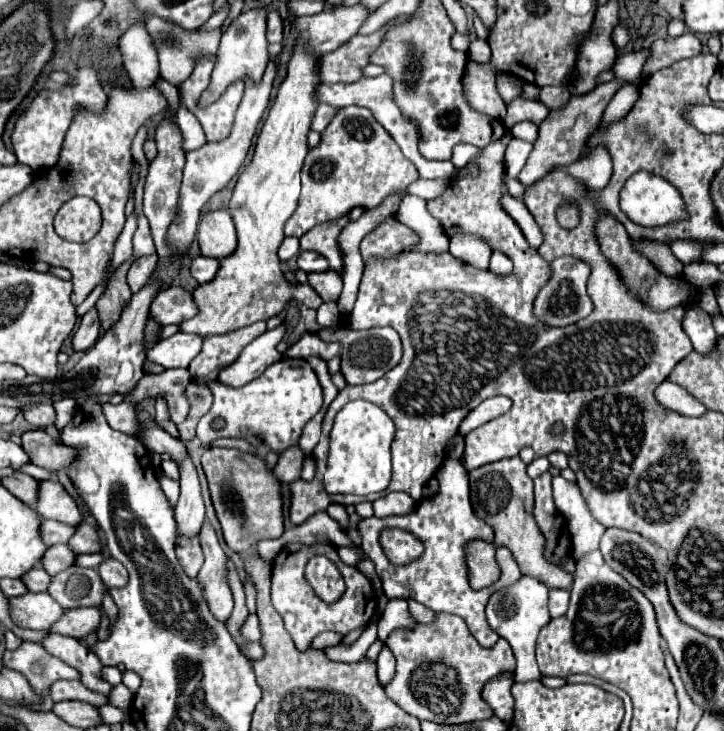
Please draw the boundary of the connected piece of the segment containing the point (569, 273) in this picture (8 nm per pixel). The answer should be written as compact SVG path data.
M561 256L553 260L553 280L549 288L543 288L535 300L535 314L549 326L569 326L593 312L593 302L585 292L585 282L591 274L591 266L575 256Z

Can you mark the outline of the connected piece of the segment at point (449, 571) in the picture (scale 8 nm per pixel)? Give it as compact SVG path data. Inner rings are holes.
M447 458L445 464L441 464L441 468L437 472L437 480L439 480L439 488L441 488L439 494L431 500L421 500L417 504L415 512L411 512L409 516L391 516L385 520L371 516L367 520L361 520L359 522L359 532L363 536L361 548L369 556L369 560L375 564L375 572L383 584L383 592L389 598L413 598L419 604L431 608L433 612L449 612L449 614L461 616L467 622L475 640L481 646L491 648L499 640L499 636L487 624L487 618L485 618L487 600L493 592L515 584L523 574L515 566L511 556L507 556L507 562L501 560L503 574L501 574L499 582L495 582L493 586L483 588L483 590L473 590L469 586L465 548L471 540L493 542L493 528L487 522L483 522L481 518L477 518L477 514L473 512L473 504L469 498L469 478L467 478L467 470L461 460ZM391 526L399 526L401 530L407 530L417 540L421 540L421 544L425 548L423 556L419 556L417 560L413 560L409 564L401 564L401 566L391 564L379 542L381 532Z

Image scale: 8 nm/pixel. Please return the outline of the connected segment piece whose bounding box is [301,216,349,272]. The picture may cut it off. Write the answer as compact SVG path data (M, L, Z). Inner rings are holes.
M343 216L341 220L333 220L329 224L319 224L317 228L313 228L305 236L301 236L301 250L315 250L315 252L323 254L329 260L331 268L341 272L343 258L341 258L341 250L337 244L337 236L345 228L345 224L349 224L347 216Z

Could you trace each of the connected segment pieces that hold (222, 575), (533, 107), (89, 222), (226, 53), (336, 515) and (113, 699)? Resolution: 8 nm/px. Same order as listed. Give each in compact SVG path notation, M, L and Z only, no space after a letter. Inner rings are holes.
M205 522L201 528L201 548L205 552L205 564L199 572L199 580L205 584L209 608L213 608L213 614L225 622L233 610L233 594L227 584L227 556L209 522Z
M518 97L506 105L507 114L503 121L506 130L510 130L517 122L525 120L541 124L549 115L549 109L538 100L529 100Z
M71 198L55 216L55 232L71 242L87 242L99 231L101 208L91 198Z
M253 8L247 12L241 12L225 30L219 50L217 50L217 64L211 76L211 86L205 96L201 96L201 104L209 104L209 100L217 100L221 92L233 82L233 80L245 80L247 76L253 82L259 82L265 66L269 62L267 54L267 38L265 38L265 26L267 26L267 10L265 8Z
M331 504L329 510L327 510L327 514L341 526L341 530L347 530L347 526L349 526L349 514L345 512L345 506Z
M120 683L113 687L109 696L109 703L124 710L131 706L133 698L134 695L131 691L123 683Z

